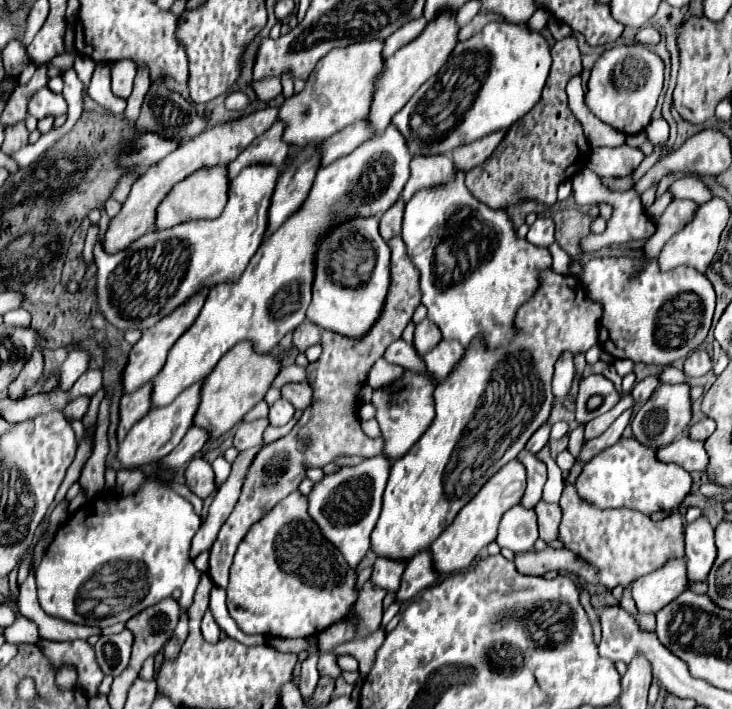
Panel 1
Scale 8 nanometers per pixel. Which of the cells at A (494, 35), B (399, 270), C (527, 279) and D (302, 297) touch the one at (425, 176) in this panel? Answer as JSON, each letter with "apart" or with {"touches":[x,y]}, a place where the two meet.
{"A":{"touches":[431,154]},"B":"apart","C":{"touches":[432,185]},"D":{"touches":[408,176]}}

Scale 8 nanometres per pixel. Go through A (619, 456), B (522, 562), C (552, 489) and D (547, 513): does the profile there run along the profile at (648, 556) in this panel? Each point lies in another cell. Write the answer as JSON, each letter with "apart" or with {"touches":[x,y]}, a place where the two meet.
{"A":{"touches":[608,507]},"B":{"touches":[584,562]},"C":{"touches":[562,492]},"D":{"touches":[560,520]}}

